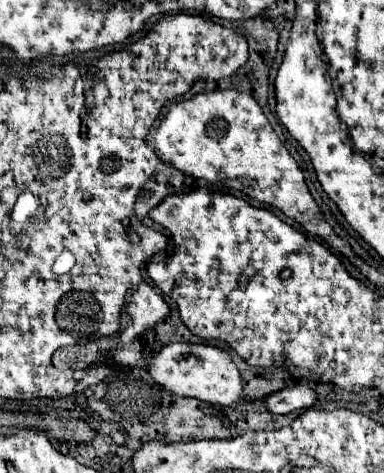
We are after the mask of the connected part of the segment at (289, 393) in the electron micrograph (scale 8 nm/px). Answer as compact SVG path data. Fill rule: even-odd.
M291 385L281 391L275 391L265 397L265 407L269 413L281 413L287 415L291 411L309 409L315 403L317 395L307 385Z

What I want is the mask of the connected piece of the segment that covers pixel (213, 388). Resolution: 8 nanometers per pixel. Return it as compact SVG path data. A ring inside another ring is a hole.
M169 343L157 355L149 355L151 377L167 391L181 397L195 397L211 405L237 405L243 401L243 387L237 367L227 351L211 345Z

